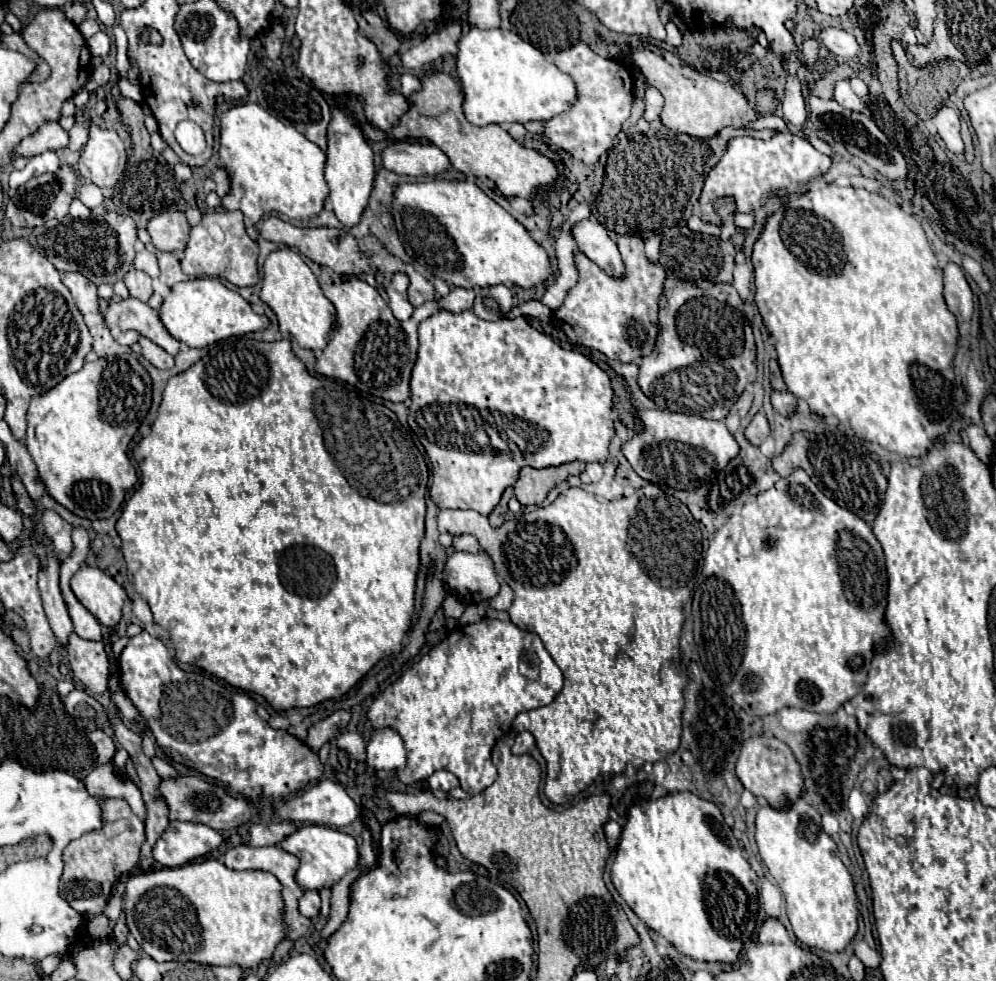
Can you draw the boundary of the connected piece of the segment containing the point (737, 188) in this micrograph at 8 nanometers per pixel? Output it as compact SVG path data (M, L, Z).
M775 133L769 141L753 139L753 137L737 137L729 141L727 151L721 161L709 173L703 193L701 193L701 219L721 225L717 213L713 211L713 199L721 195L735 197L737 211L755 213L763 207L769 195L783 197L787 193L795 193L799 185L807 183L813 177L827 173L831 167L831 157L819 153L809 141L793 135L793 133Z

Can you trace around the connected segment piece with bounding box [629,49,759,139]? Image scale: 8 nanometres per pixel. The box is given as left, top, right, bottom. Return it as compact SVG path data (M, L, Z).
M637 49L631 55L631 61L645 75L647 83L661 91L665 97L665 107L661 111L661 121L665 127L677 133L687 133L697 139L711 139L723 127L747 127L749 121L755 121L759 113L755 107L751 109L747 97L741 93L737 85L727 85L697 73L687 65L671 65L661 55L651 53L647 49Z

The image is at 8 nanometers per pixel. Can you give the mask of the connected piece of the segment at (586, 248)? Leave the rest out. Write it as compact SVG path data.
M585 219L573 229L573 237L577 239L579 251L599 265L607 275L615 279L625 277L625 263L619 255L619 249L601 223L595 219Z

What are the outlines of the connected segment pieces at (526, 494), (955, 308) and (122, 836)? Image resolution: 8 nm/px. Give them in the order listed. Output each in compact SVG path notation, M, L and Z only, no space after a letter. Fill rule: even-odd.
M565 463L561 467L547 467L547 469L533 469L523 467L519 481L513 485L515 497L521 505L541 505L547 493L565 481L569 475L579 475L585 469L585 463Z
M947 263L943 267L943 275L945 275L945 301L949 305L949 311L957 317L959 323L969 321L973 313L973 293L965 279L963 269L955 263Z
M105 799L103 823L101 831L93 831L71 841L63 851L65 869L59 891L65 901L85 917L101 915L105 911L113 885L137 869L139 849L145 843L145 823L131 811L125 799Z

